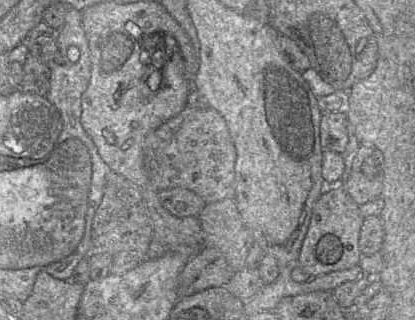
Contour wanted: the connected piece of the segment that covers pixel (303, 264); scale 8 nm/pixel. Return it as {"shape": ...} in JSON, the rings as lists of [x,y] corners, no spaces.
{"shape":[[[327,185],[312,208],[311,220],[303,240],[298,266],[311,277],[359,265],[362,253],[359,237],[364,217],[359,205],[341,185]]]}

